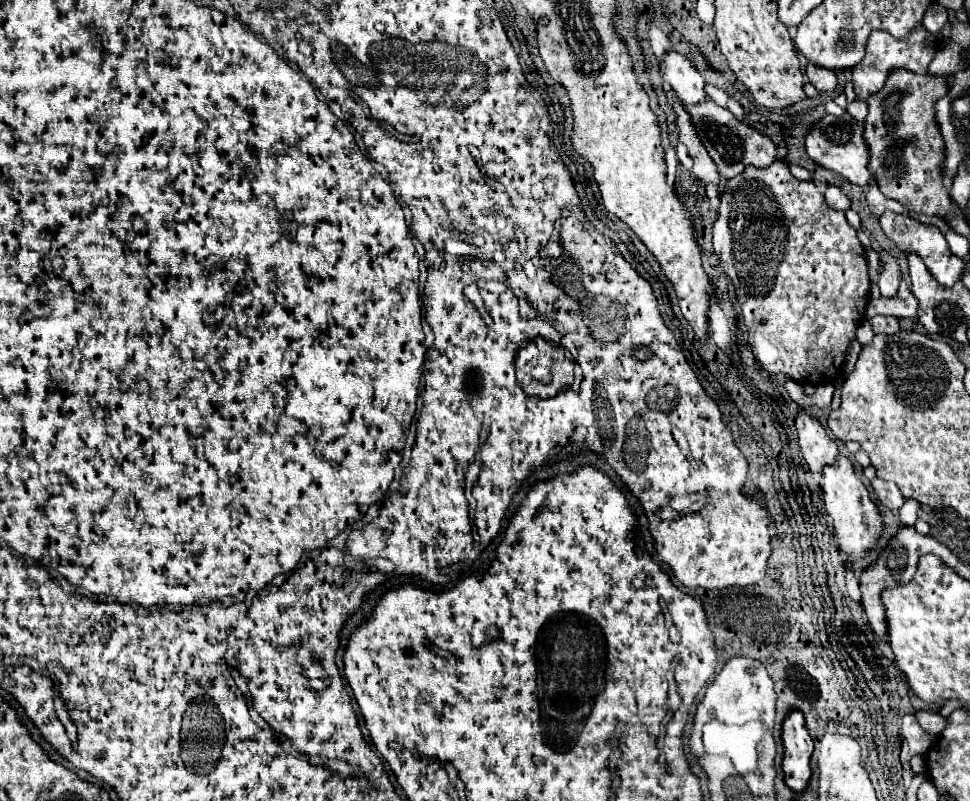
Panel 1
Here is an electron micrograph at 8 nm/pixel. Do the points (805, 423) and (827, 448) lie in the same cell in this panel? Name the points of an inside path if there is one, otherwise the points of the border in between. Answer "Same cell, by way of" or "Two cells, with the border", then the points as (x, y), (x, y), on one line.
Same cell, by way of (814, 436)

